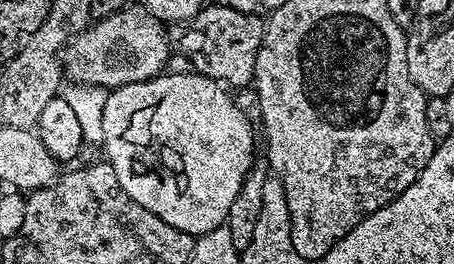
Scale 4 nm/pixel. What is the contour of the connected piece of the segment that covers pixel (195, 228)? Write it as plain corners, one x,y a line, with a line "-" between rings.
168,71
159,77
152,77
149,81
130,83
129,85
123,85
111,90
104,97
104,110
102,111
102,135
104,136
102,153
104,157
105,155
108,156
105,157
107,164
114,167
114,175
118,175
118,183
122,183
122,191
126,191
126,195
130,195
130,199
134,199
134,203
142,203
142,207
146,207
146,211
154,211
154,215
158,215
158,219
170,223
170,227
178,227
178,231
186,231
197,238
203,235
203,233
223,226
227,222
228,212
234,203
234,195
238,195
246,175
254,167
252,152
256,149
256,139
258,143
258,137
257,134
256,137
252,134
251,123
244,118
243,111
232,102
231,95
227,93
229,90
221,82
204,77
195,71
187,72
171,73
171,71

